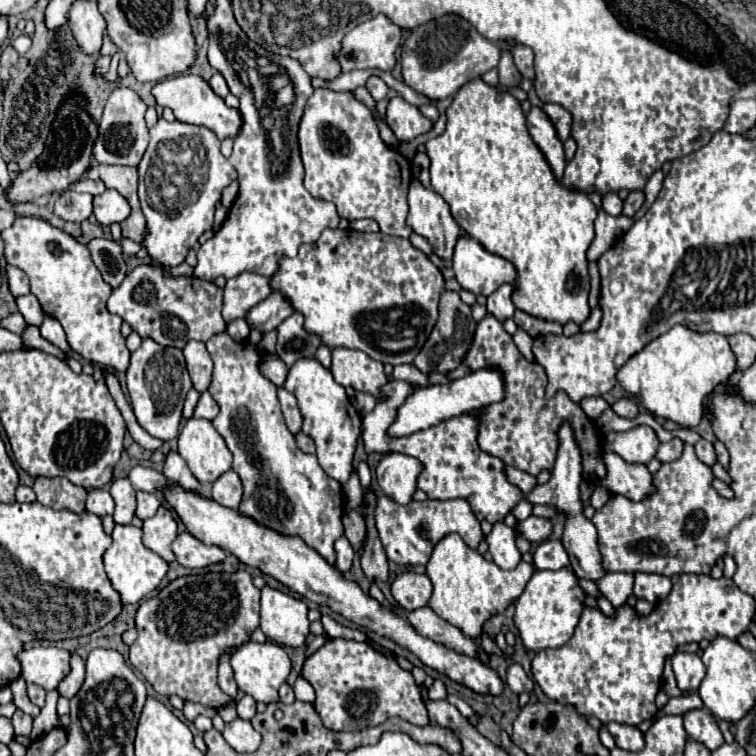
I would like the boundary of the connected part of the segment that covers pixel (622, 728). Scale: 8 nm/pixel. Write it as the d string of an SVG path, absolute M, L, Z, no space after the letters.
M609 722L607 730L611 732L611 736L615 738L615 744L621 750L629 750L629 752L637 752L643 750L643 732L637 726L627 726L627 724L617 724L617 722Z

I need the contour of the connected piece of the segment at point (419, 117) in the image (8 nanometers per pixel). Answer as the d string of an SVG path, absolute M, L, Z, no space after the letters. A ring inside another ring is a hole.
M395 96L387 104L387 124L397 136L399 142L411 142L419 134L425 134L431 130L431 122L417 110L417 106L411 106L401 96Z

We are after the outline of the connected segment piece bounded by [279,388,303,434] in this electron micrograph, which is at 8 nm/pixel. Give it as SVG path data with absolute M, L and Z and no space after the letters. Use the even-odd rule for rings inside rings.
M279 388L279 402L281 402L281 410L283 410L283 416L285 416L285 422L287 422L287 428L291 434L297 434L301 430L301 424L303 424L303 418L299 414L299 408L297 408L297 400L291 392L287 392L285 388Z

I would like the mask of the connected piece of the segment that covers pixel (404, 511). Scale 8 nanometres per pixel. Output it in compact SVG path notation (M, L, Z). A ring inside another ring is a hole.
M379 496L375 506L375 522L377 522L377 530L381 536L383 548L387 552L387 558L407 566L427 564L433 552L433 546L451 532L457 532L471 550L477 550L477 546L485 540L479 520L475 518L469 502L465 502L463 498L445 500L445 502L425 500L425 502L411 502L407 506L401 506L387 496Z

